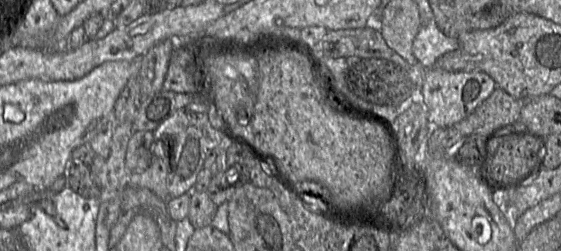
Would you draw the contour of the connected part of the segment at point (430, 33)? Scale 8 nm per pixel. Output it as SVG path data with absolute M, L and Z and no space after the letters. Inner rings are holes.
M435 21L421 25L412 44L414 57L425 68L433 68L440 56L457 49L460 49L457 38L444 35Z

